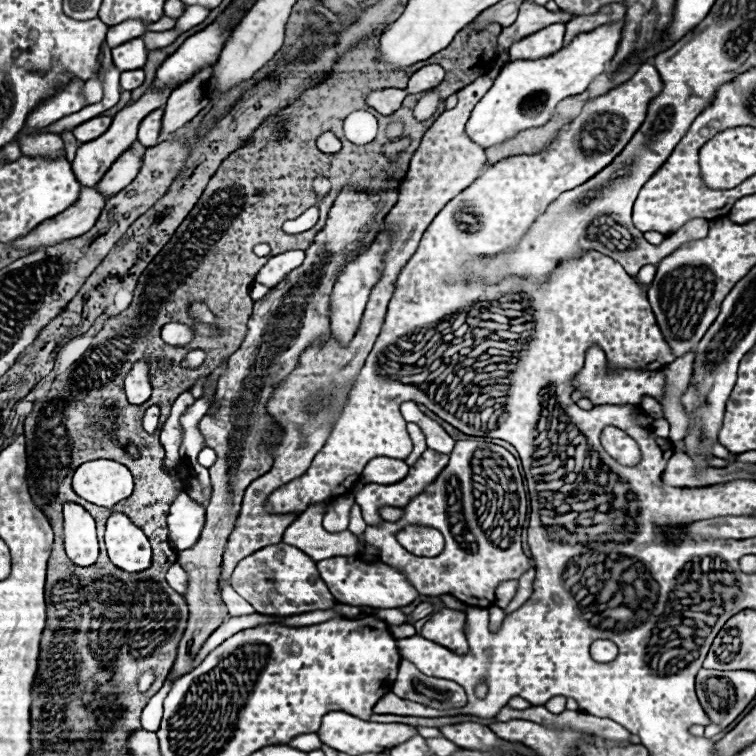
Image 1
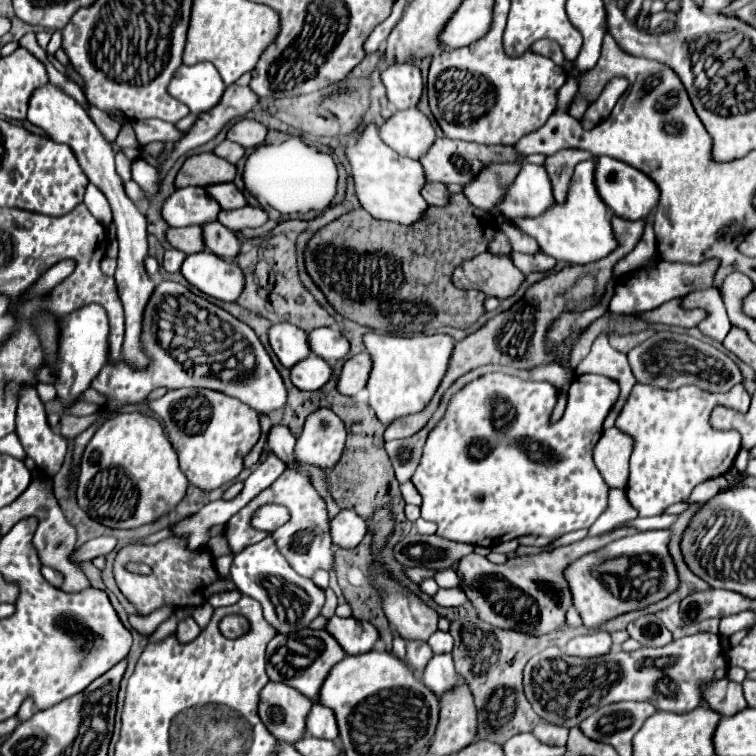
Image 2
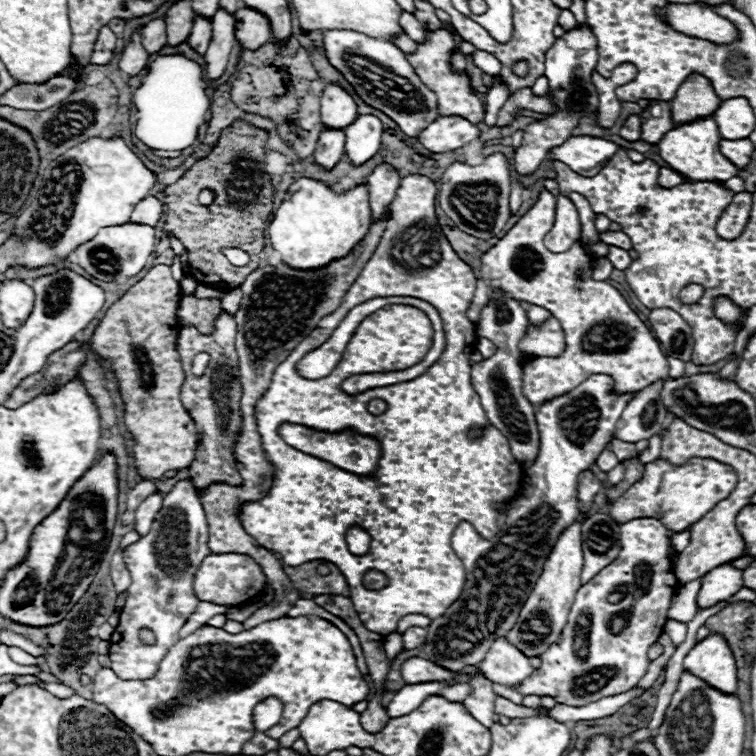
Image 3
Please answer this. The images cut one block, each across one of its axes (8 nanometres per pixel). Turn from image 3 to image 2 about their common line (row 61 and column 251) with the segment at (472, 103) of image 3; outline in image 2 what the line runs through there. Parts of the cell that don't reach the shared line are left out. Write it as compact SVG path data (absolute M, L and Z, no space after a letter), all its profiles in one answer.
M168 390L162 398L146 400L146 404L162 418L170 442L178 452L180 470L184 472L188 482L206 492L220 488L222 484L228 484L240 474L244 456L254 448L262 434L258 412L218 390Z

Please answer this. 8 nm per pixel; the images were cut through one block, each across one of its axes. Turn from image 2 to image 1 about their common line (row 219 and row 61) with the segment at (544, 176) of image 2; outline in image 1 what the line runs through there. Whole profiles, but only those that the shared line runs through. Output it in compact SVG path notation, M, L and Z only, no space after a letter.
M558 22L538 30L536 34L530 34L520 42L514 42L510 48L510 62L536 60L536 58L546 58L550 54L556 54L562 48L564 30L566 26Z

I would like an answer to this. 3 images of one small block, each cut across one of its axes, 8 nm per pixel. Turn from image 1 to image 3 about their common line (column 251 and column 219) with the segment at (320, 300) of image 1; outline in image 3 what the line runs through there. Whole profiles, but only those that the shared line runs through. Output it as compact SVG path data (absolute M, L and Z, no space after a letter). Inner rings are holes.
M222 312L216 320L216 330L212 336L200 334L194 326L182 326L178 334L178 354L184 368L184 384L182 384L182 404L196 422L198 428L198 450L194 462L188 466L192 484L198 494L202 494L208 486L220 482L228 486L240 486L242 478L236 468L236 458L232 452L232 446L236 442L236 436L242 428L242 414L240 414L240 376L238 376L238 354L236 354L236 322L232 314ZM198 352L210 354L210 364L206 372L198 378L192 374L192 358Z

